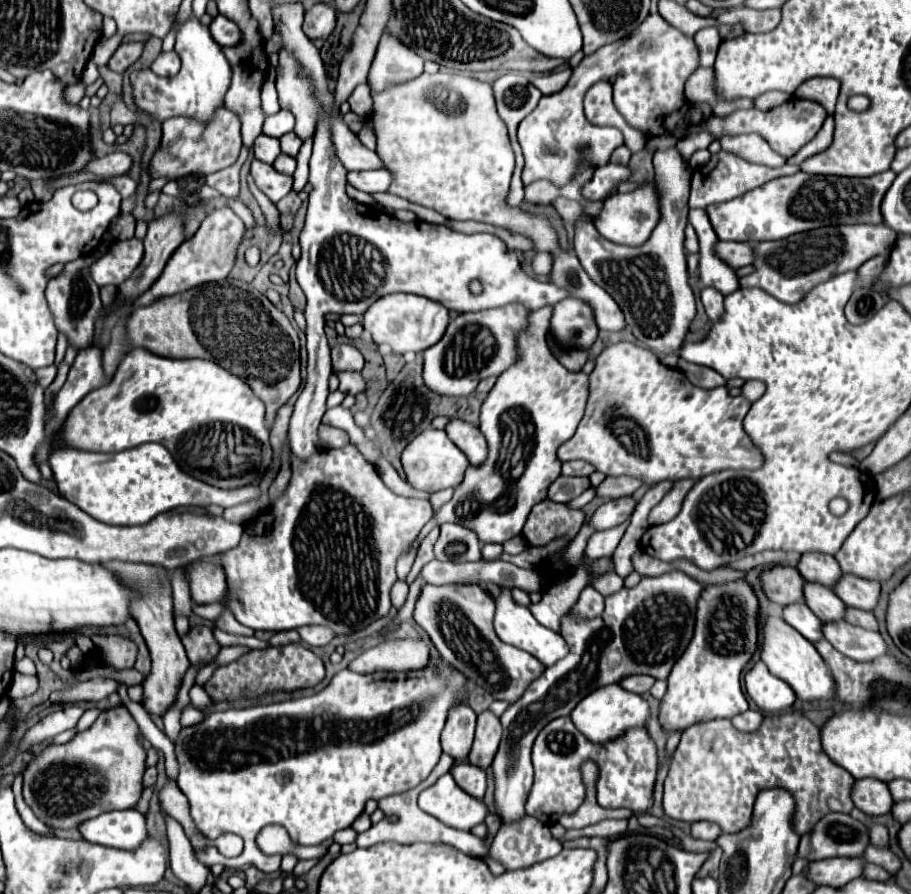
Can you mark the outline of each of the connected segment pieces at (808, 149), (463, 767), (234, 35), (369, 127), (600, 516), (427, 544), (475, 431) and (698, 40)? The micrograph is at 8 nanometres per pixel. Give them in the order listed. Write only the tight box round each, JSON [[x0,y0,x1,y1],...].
[[788,111,834,163],[450,763,486,799],[210,15,242,47],[358,119,376,151],[590,497,636,531],[408,531,440,583],[446,419,488,467],[694,27,720,67]]

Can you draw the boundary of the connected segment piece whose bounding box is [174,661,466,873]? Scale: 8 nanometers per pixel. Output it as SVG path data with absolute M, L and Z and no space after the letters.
M430 661L426 669L408 671L408 673L396 673L396 671L382 673L380 671L380 673L372 673L372 675L360 675L360 673L350 671L350 669L342 669L340 673L334 675L330 685L326 689L318 691L316 695L300 697L300 699L288 699L288 701L270 703L270 705L256 705L256 707L244 707L244 709L234 709L232 707L232 709L226 709L226 711L212 711L212 713L208 713L208 717L204 717L204 721L200 721L192 727L184 727L180 731L180 735L176 737L176 741L174 741L174 751L176 751L176 759L178 759L178 779L176 781L182 789L182 793L190 801L190 815L194 819L194 825L196 825L198 833L202 837L210 839L210 841L214 841L218 835L228 833L228 831L232 831L232 833L236 833L244 839L244 851L242 851L240 857L228 859L228 857L220 855L214 845L208 845L204 849L194 849L196 859L206 867L212 867L216 863L220 863L228 869L242 869L244 865L254 865L264 873L272 873L272 871L278 871L280 857L278 855L272 855L272 857L264 855L260 851L260 847L256 845L256 837L266 825L282 825L288 831L288 835L292 837L294 843L320 845L320 843L332 839L334 831L350 827L354 823L354 819L364 811L364 803L368 799L378 801L386 795L402 793L402 791L408 791L408 789L416 787L420 781L424 781L430 775L430 771L434 769L434 765L438 763L438 759L442 755L440 733L444 729L450 707L454 707L454 703L462 703L466 699L464 683L466 683L466 677L460 675L460 671L456 671L456 669L450 669L450 665L446 665L444 661L438 661L438 663Z

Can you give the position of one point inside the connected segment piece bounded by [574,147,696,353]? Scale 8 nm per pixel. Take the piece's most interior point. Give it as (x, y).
(650, 283)

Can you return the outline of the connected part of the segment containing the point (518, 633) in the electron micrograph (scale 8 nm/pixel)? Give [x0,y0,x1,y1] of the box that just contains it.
[494,587,570,667]

